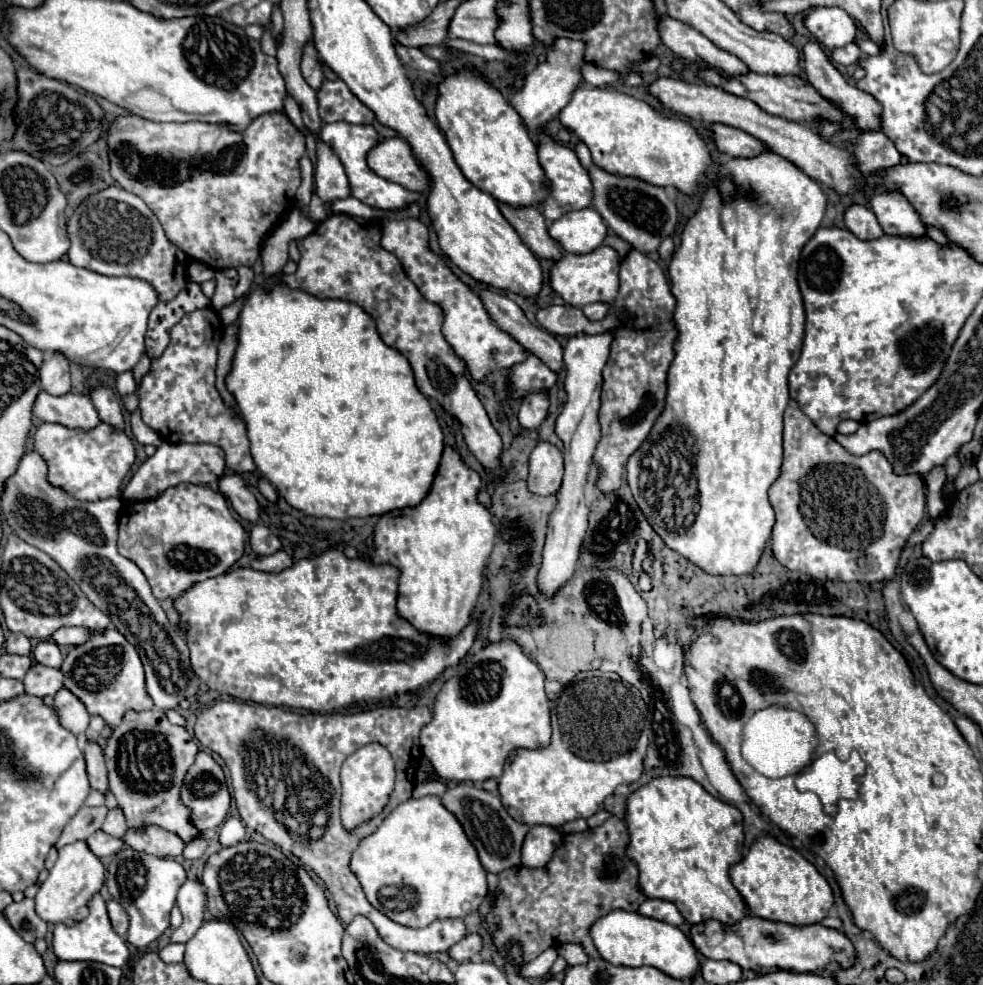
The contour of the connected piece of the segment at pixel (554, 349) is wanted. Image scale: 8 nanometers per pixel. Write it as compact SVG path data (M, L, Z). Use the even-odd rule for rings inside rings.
M474 289L480 297L482 303L486 307L486 311L490 313L490 317L500 325L500 329L504 329L506 333L510 333L516 341L520 341L526 349L530 349L538 359L542 359L554 373L560 373L564 369L564 351L560 347L560 343L544 329L532 325L524 311L506 295L494 291L494 289Z

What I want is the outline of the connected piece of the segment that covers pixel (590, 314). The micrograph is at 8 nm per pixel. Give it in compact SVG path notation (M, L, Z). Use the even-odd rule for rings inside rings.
M590 303L590 305L584 305L582 311L584 311L584 315L586 315L590 321L598 321L598 319L602 319L602 317L608 313L610 307L612 307L612 305L606 305L606 303Z

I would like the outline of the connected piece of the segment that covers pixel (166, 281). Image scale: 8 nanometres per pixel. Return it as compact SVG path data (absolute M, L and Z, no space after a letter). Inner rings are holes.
M108 187L84 199L68 221L68 237L68 259L72 265L100 275L126 275L148 281L160 301L172 301L188 283L188 255L166 239L160 221L146 203L120 187Z

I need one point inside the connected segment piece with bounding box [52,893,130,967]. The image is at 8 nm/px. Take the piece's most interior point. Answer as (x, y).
(93, 939)

